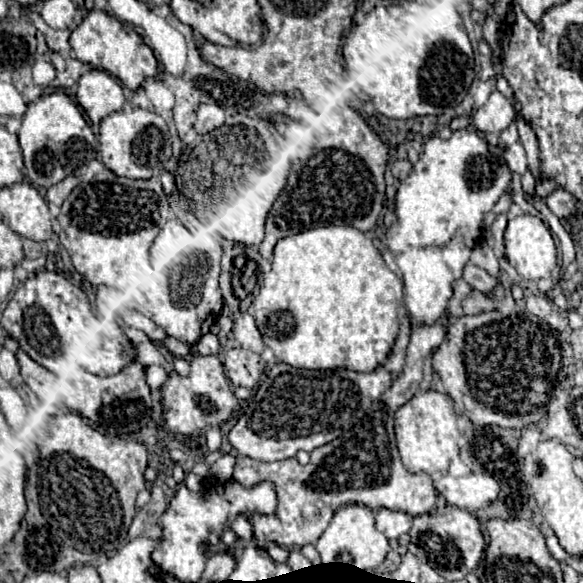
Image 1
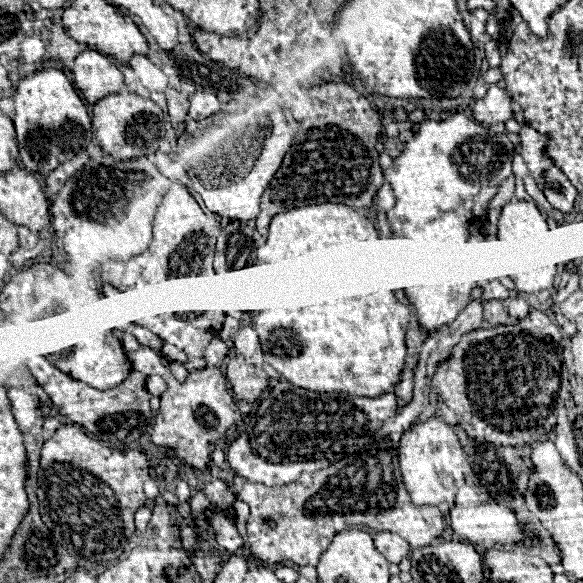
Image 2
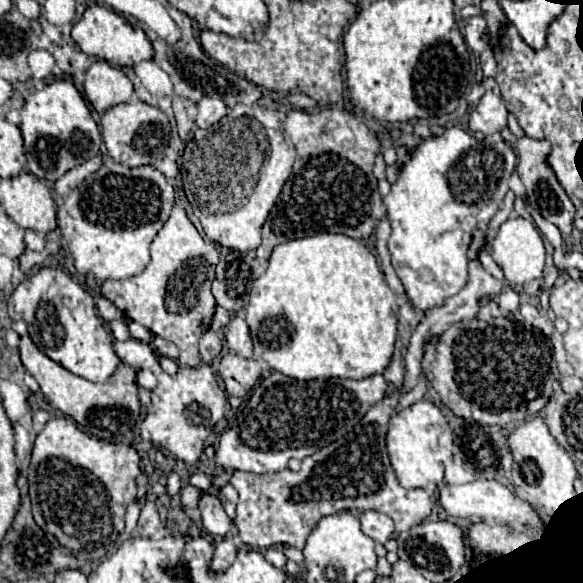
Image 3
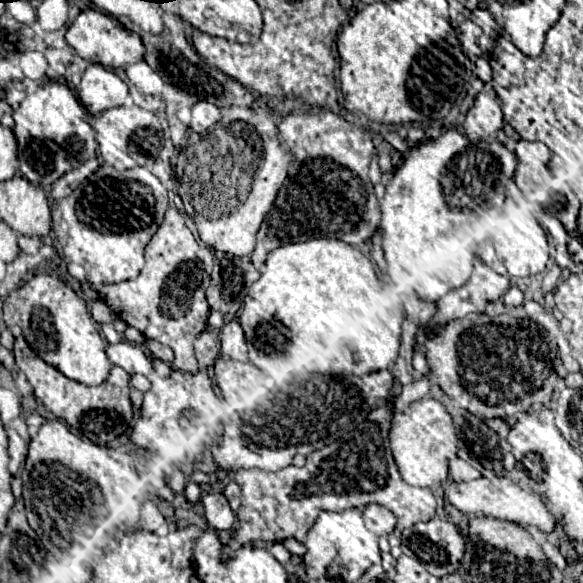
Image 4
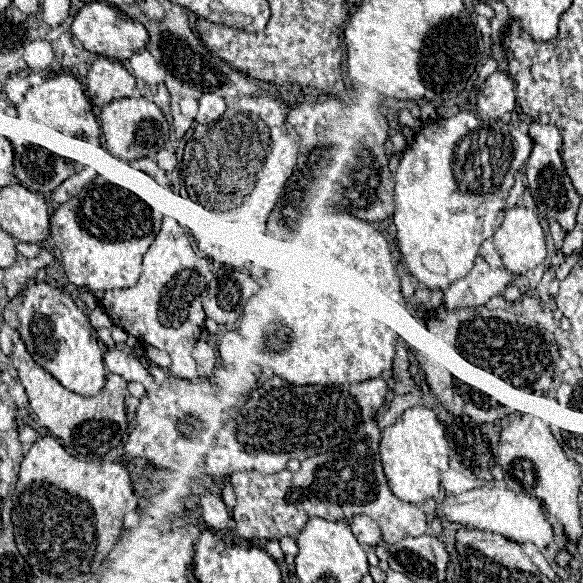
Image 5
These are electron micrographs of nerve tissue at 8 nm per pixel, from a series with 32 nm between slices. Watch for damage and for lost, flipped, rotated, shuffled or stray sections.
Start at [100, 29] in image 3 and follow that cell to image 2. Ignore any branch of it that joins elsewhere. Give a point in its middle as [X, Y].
[93, 21]

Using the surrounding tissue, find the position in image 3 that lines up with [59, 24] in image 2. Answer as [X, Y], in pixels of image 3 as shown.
[69, 39]

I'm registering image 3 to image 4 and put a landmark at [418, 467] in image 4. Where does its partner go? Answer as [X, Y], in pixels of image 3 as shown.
[413, 471]

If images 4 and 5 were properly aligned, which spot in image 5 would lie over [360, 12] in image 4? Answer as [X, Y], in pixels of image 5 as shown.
[368, 2]

